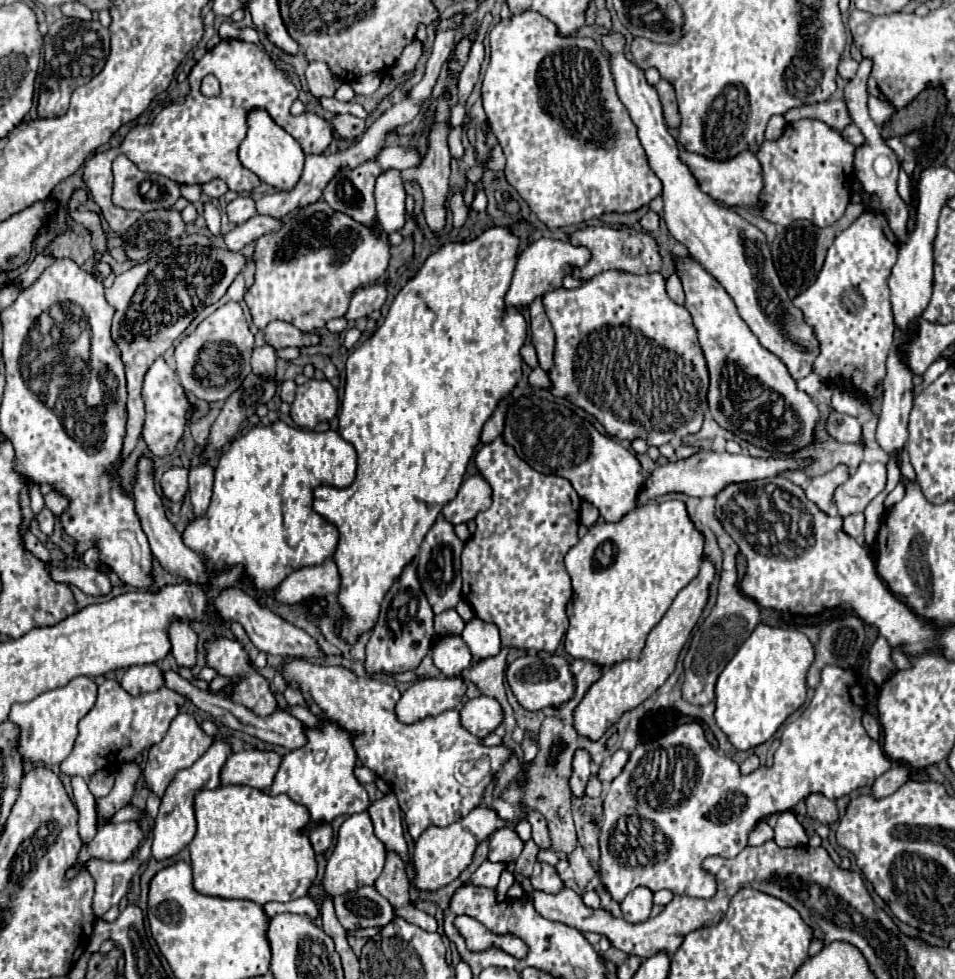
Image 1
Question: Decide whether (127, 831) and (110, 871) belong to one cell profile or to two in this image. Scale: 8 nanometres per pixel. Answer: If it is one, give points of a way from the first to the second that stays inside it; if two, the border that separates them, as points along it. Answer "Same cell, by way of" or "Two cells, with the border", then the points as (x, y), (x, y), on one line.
Two cells, with the border (85, 867), (93, 859), (117, 863), (125, 862), (137, 853), (141, 843), (144, 842), (145, 834)

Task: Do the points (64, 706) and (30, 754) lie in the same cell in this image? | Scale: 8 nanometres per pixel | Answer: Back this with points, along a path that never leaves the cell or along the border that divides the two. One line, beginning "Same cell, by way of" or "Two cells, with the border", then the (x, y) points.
Same cell, by way of (51, 720), (48, 737)

